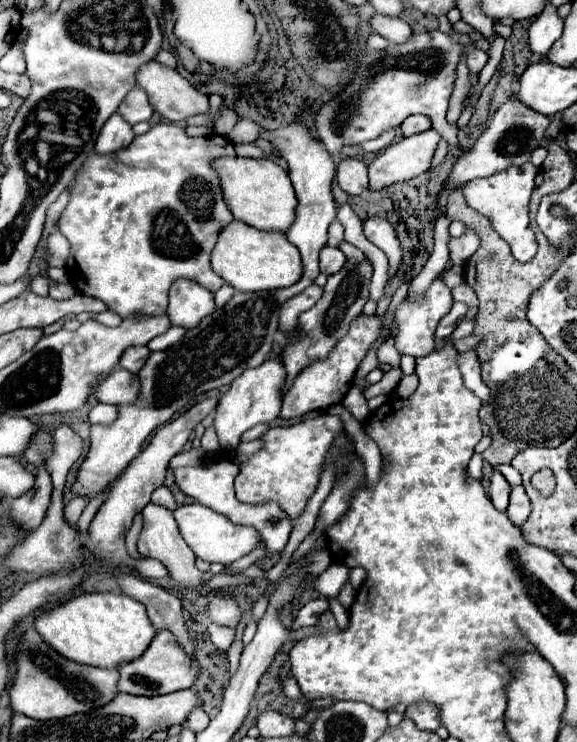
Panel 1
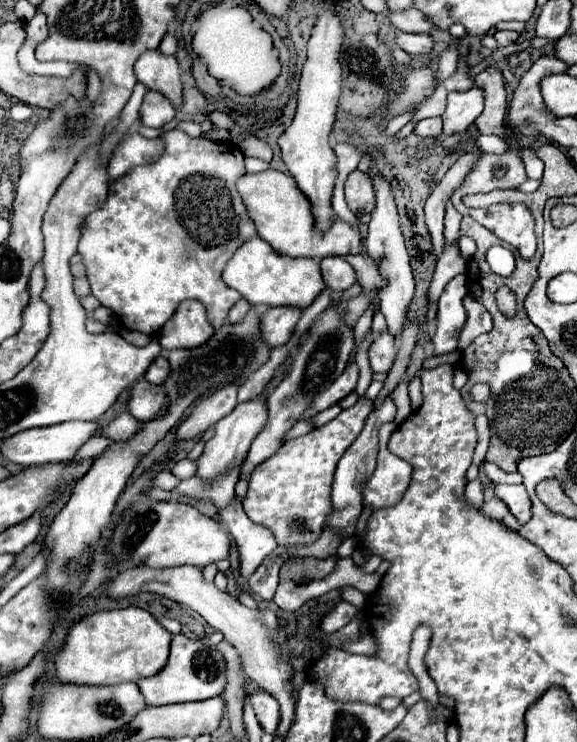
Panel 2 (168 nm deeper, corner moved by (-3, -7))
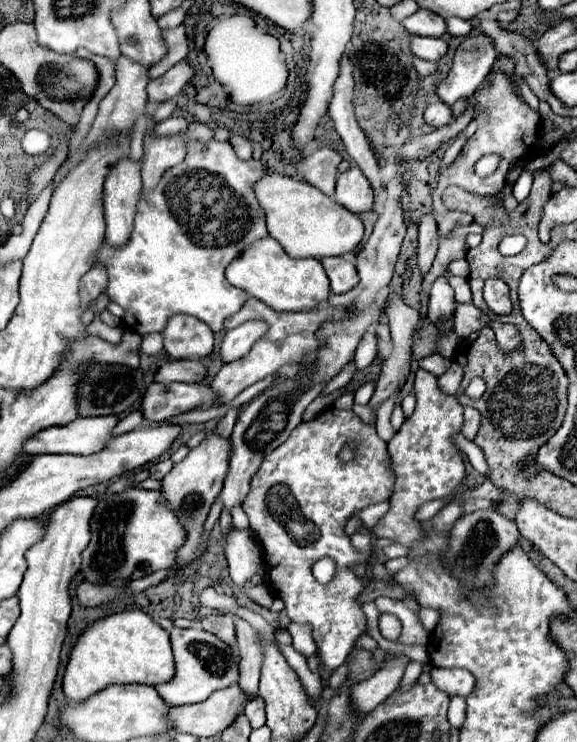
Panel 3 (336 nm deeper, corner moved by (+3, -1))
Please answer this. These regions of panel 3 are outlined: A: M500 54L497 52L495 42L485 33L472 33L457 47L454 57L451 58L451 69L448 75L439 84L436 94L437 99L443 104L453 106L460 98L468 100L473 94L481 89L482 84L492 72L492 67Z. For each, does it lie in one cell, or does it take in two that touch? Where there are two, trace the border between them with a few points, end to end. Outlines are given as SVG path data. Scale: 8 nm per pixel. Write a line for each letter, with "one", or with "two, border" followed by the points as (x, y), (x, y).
A: one

